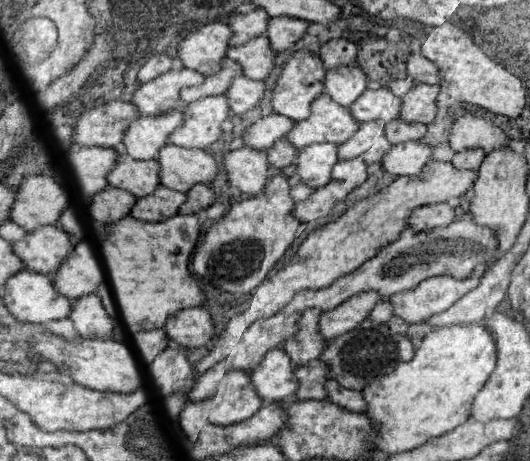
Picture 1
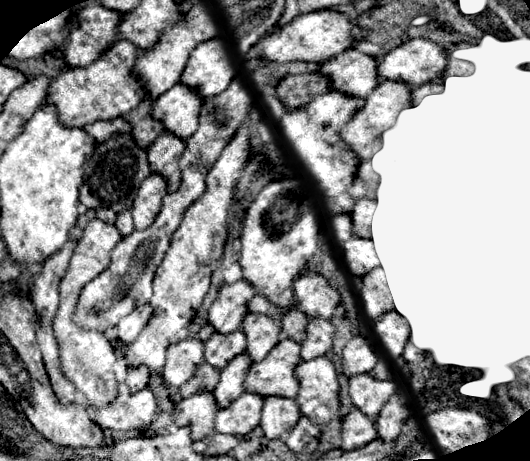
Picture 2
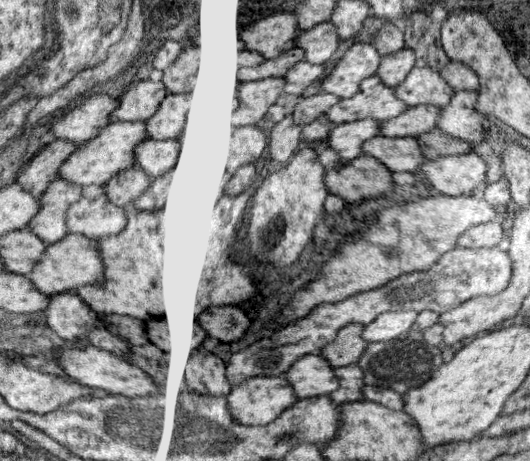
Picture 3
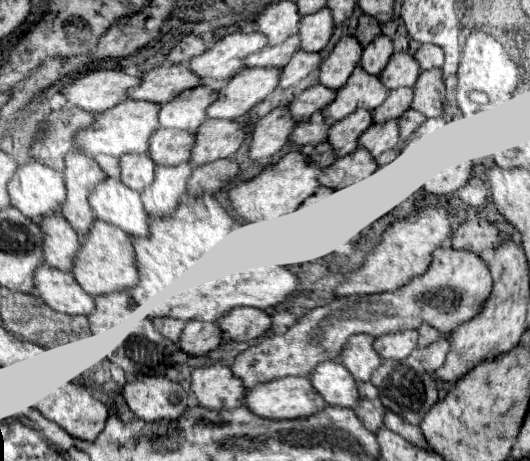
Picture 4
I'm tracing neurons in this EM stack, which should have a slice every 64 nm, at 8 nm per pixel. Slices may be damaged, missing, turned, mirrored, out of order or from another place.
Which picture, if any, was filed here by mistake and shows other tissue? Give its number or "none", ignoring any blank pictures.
none

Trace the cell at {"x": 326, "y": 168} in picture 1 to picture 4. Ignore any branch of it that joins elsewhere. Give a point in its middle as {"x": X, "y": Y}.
{"x": 344, "y": 134}

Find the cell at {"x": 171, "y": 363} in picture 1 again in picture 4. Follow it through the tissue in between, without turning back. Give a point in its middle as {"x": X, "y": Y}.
{"x": 217, "y": 389}

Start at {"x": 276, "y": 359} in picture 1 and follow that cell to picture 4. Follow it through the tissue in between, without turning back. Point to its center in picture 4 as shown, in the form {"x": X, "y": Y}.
{"x": 335, "y": 384}

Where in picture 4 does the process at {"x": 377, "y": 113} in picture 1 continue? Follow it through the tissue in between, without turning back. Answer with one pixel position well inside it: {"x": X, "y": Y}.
{"x": 400, "y": 70}

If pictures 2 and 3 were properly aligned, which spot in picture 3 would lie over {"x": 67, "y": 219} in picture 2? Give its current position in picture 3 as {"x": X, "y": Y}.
{"x": 465, "y": 352}

